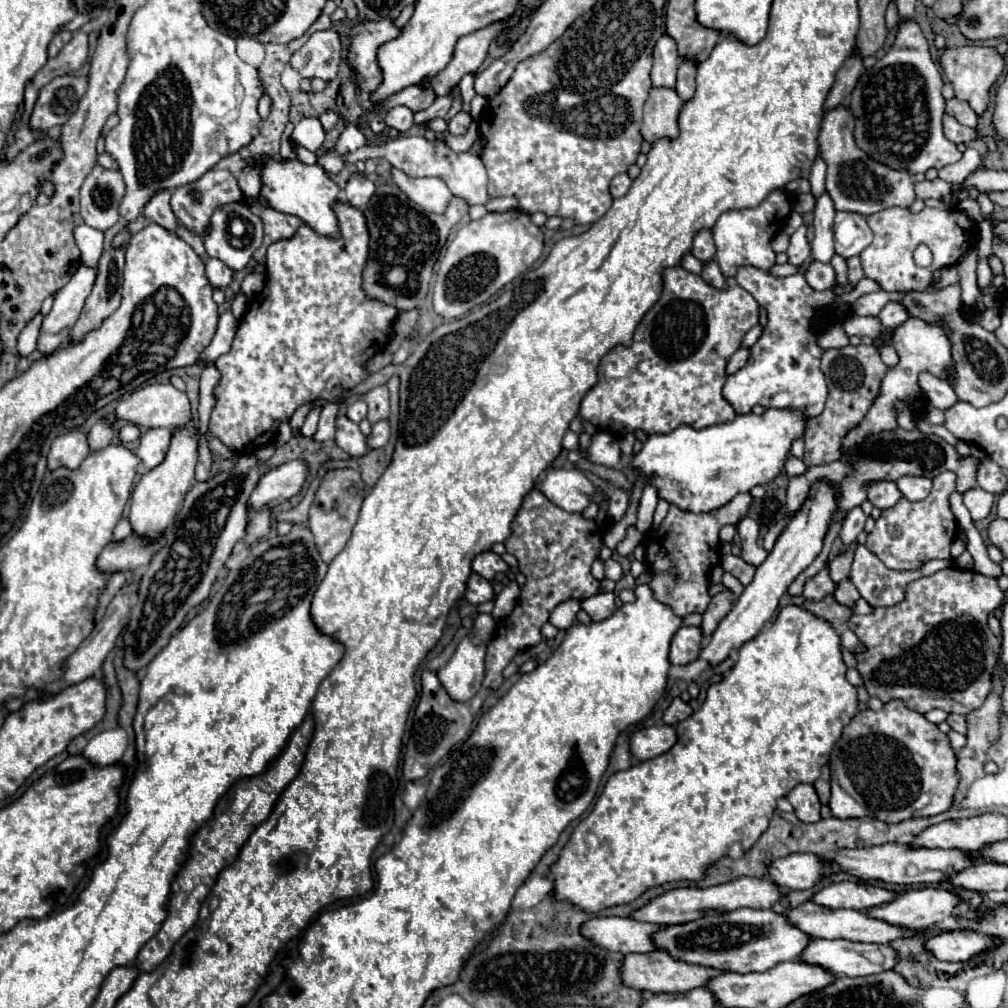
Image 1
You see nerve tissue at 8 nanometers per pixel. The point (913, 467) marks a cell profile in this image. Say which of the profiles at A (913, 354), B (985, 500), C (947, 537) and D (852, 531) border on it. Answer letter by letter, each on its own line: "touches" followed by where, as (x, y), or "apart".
A: touches (869, 436)
B: touches (968, 489)
C: touches (951, 471)
D: touches (844, 517)

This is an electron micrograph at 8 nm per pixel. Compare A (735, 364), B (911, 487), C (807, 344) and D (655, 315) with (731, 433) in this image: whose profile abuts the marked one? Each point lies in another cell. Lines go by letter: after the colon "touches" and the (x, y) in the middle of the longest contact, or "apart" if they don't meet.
A: apart
B: apart
C: touches (789, 408)
D: touches (693, 427)

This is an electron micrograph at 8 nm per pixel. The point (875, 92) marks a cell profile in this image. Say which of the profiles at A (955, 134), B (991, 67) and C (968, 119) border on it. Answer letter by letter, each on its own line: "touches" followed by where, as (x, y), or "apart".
A: touches (943, 132)
B: touches (941, 71)
C: touches (944, 104)

